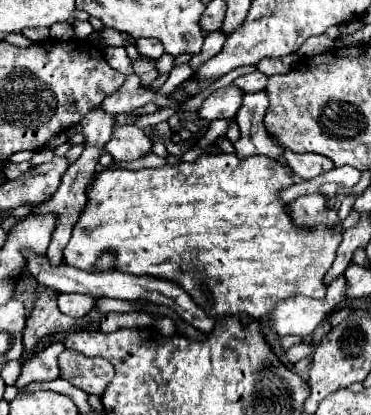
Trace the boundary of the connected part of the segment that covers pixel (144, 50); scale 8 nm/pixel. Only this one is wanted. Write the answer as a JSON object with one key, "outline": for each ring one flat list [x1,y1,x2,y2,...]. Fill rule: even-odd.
{"outline":[[139,38,135,42,137,50,141,56,147,56,147,58,159,58,163,54,163,44,159,44,159,40,155,38]]}

